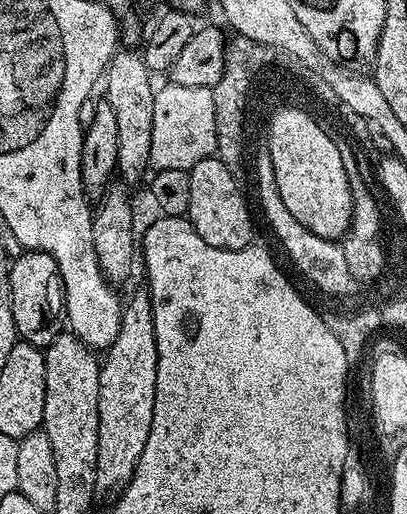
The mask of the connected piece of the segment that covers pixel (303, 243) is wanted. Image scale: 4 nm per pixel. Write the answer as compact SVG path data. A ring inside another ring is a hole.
M262 146L262 149L255 154L254 176L258 179L258 200L262 203L262 212L266 215L266 220L270 223L275 238L282 243L283 250L290 255L291 262L320 291L327 292L330 296L348 295L353 288L356 288L356 282L352 278L352 270L348 270L348 261L344 259L344 250L341 243L325 240L316 234L312 234L312 230L308 230L308 226L300 226L300 222L296 222L296 218L292 218L288 206L284 206L284 198L280 198L278 193L276 174L272 170L269 147Z

